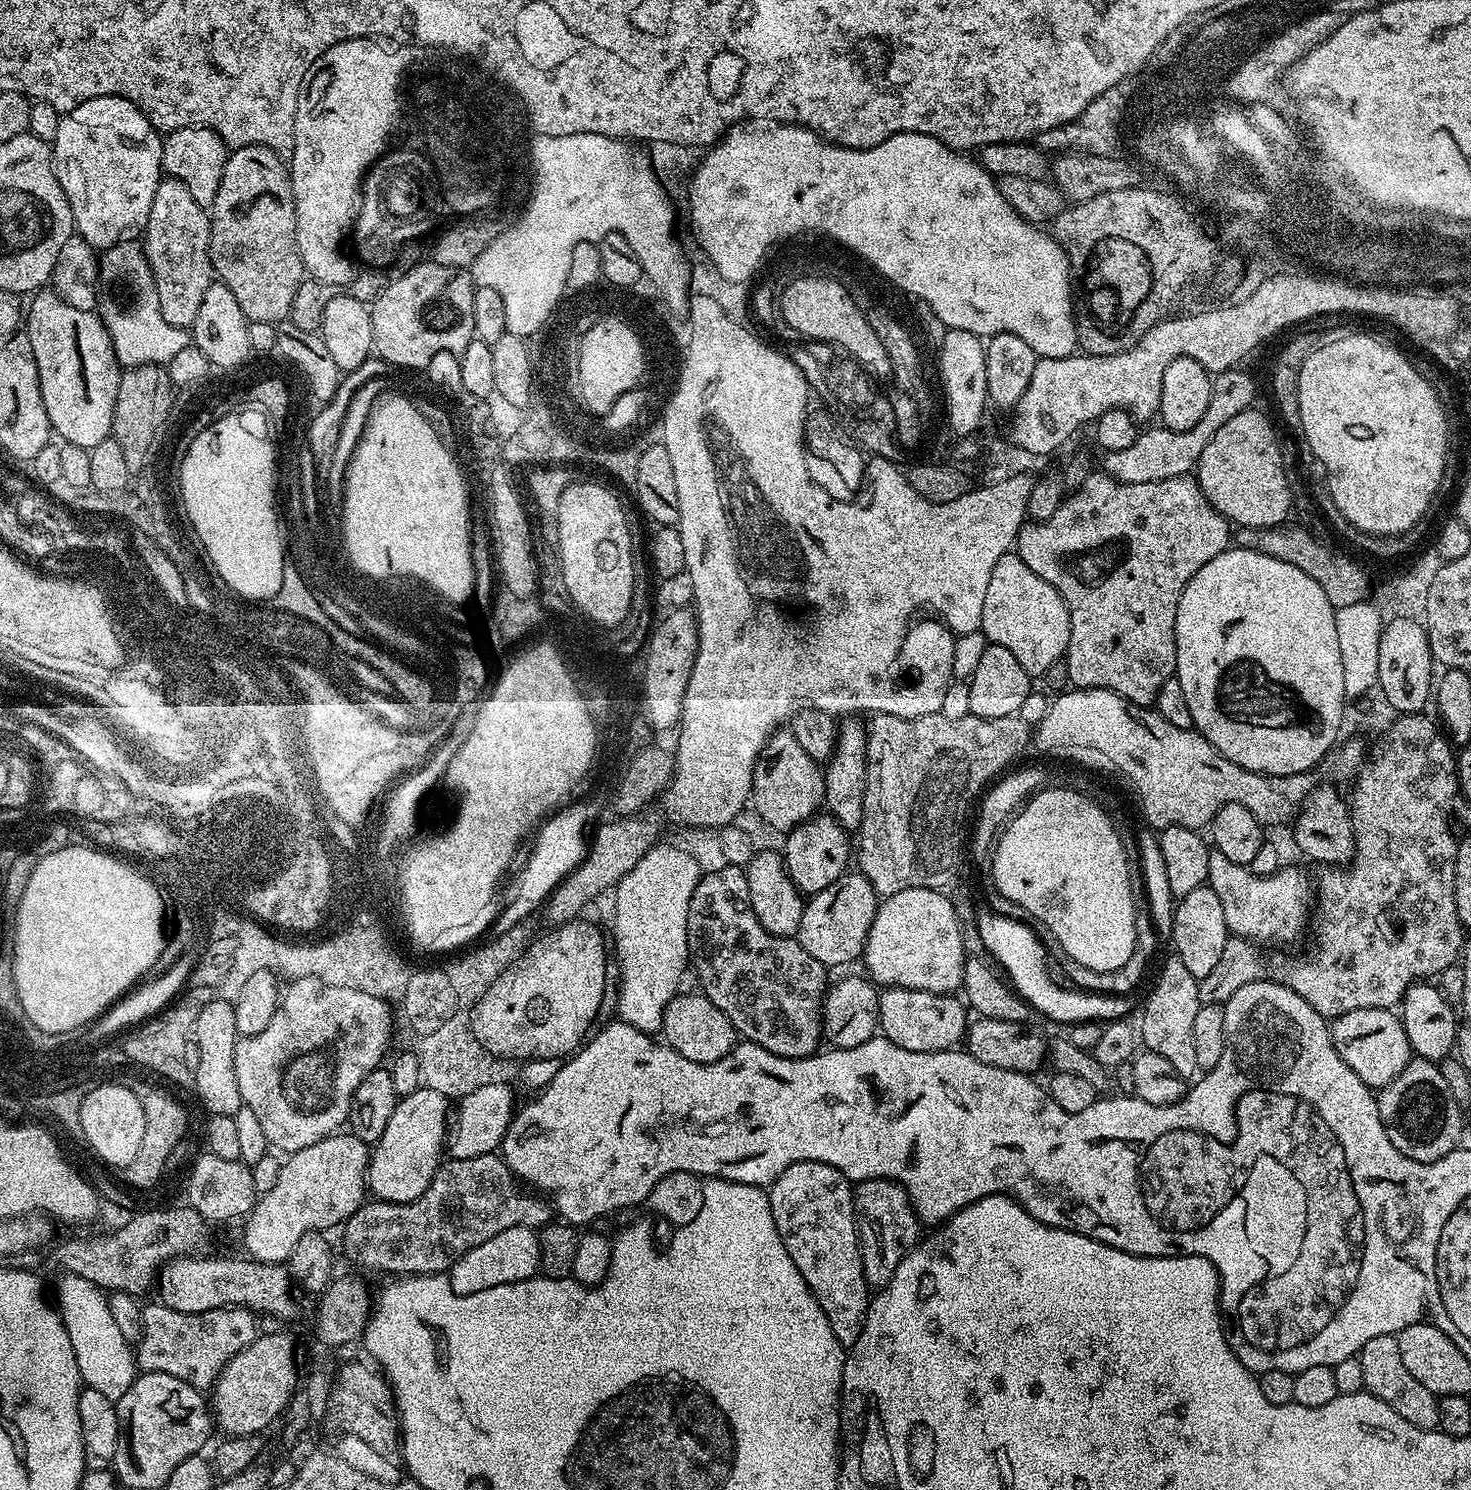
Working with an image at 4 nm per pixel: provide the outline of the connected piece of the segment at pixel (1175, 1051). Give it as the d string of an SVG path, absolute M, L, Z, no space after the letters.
M1175 954L1160 968L1160 977L1144 1004L1144 1013L1138 1023L1138 1036L1143 1047L1154 1054L1162 1054L1186 1078L1198 1072L1198 1057L1194 1054L1194 1018L1200 1009L1200 982L1182 966Z

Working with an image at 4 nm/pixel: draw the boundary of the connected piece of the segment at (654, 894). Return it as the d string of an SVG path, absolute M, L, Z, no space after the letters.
M673 851L666 858L648 858L642 864L642 871L632 874L620 892L620 908L618 911L618 940L620 940L620 950L622 950L622 958L624 958L624 966L619 970L620 980L618 980L619 987L619 1004L617 1015L624 1023L640 1029L648 1035L655 1035L663 1029L663 1022L665 1016L665 1008L672 1001L681 988L680 982L684 976L685 970L688 970L690 964L690 950L688 942L688 924L689 924L689 906L690 900L693 898L694 890L697 888L697 882L700 881L702 871L700 870L696 860L690 855L686 855L680 851Z

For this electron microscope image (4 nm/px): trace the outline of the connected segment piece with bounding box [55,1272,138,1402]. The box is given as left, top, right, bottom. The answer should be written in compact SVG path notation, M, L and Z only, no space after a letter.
M64 1272L61 1277L56 1284L55 1303L60 1320L66 1326L66 1334L70 1334L70 1346L74 1346L81 1381L87 1387L106 1394L106 1398L113 1402L120 1400L138 1375L133 1345L122 1338L122 1330L118 1330L114 1323L105 1289L86 1278L78 1278L78 1274Z

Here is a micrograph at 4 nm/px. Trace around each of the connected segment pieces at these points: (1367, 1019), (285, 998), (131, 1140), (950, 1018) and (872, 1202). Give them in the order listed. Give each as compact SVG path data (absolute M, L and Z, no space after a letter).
M1387 1008L1350 1010L1331 1021L1330 1031L1334 1050L1338 1050L1342 1062L1346 1062L1346 1066L1350 1066L1350 1070L1354 1070L1354 1074L1358 1074L1358 1078L1362 1078L1362 1082L1373 1090L1382 1089L1398 1078L1414 1056L1406 1038L1403 1019Z
M307 974L303 979L294 981L290 991L281 995L274 1018L270 1018L270 1026L266 1026L266 1030L262 1030L262 1034L242 1036L237 1039L234 1050L234 1078L238 1078L238 1094L243 1107L254 1110L254 1115L266 1133L269 1145L277 1153L291 1154L298 1150L306 1150L306 1146L314 1146L314 1142L322 1142L322 1138L339 1133L345 1127L348 1111L354 1098L354 1090L360 1085L362 1078L366 1078L366 1074L381 1067L383 1060L380 1059L383 1058L384 1051L387 1050L388 1043L392 1040L392 1008L388 1003L389 1001L385 997L366 994L362 990L327 985L316 976Z
M102 1085L98 1086L96 1089L91 1090L90 1094L86 1095L85 1100L82 1102L81 1106L81 1124L82 1133L86 1136L86 1145L89 1149L93 1148L102 1159L108 1164L113 1164L116 1170L122 1170L130 1162L134 1162L134 1154L138 1154L138 1146L142 1146L142 1130L146 1126L146 1118L144 1117L144 1111L142 1110L142 1102L138 1102L138 1098L130 1090L124 1089L122 1086L118 1085Z
M885 987L880 992L880 1027L885 1040L915 1052L947 1052L965 1039L970 1023L970 1012L955 995L919 992L909 988Z
M893 1180L859 1181L852 1193L852 1201L856 1215L856 1233L860 1236L864 1277L869 1289L879 1290L887 1286L890 1278L894 1278L898 1262L902 1262L907 1252L916 1247L922 1224L906 1190Z

